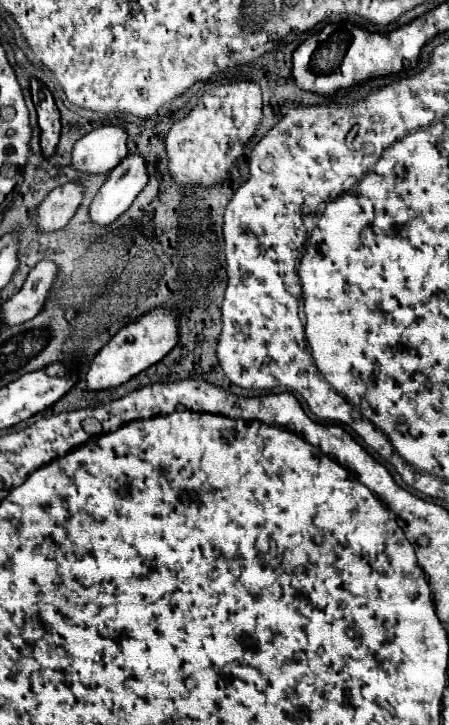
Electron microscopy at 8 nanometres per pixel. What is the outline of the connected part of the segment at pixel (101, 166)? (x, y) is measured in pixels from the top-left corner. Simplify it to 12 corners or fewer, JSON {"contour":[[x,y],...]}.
{"contour":[[102,126],[74,144],[78,172],[110,174],[126,156],[126,130]]}

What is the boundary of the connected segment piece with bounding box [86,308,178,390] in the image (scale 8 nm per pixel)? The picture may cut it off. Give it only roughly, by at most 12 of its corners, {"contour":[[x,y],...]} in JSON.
{"contour":[[154,308],[90,362],[86,390],[108,390],[178,342],[176,312]]}

